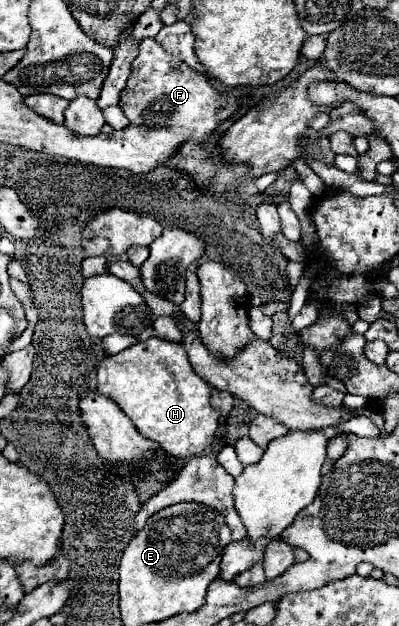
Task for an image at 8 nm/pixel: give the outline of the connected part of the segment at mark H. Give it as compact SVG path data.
M151 336L115 356L103 358L97 370L97 392L113 398L135 428L171 456L201 454L219 428L221 414L211 406L213 388L195 374L179 342Z

